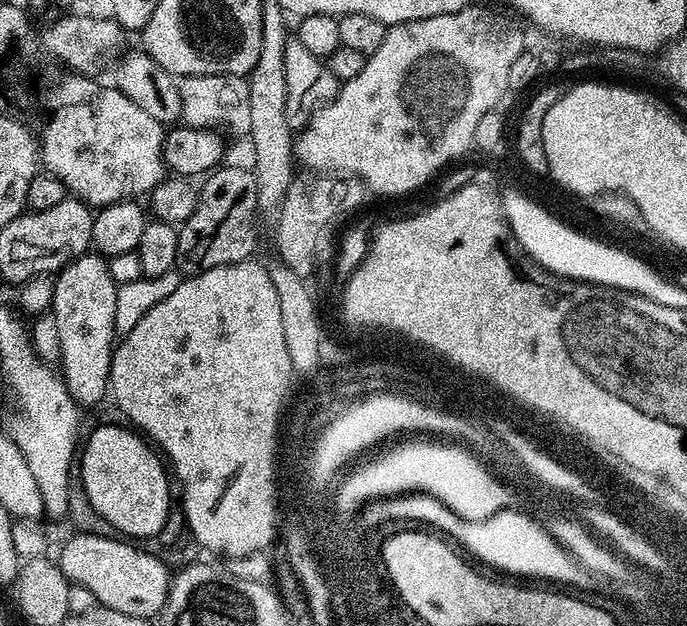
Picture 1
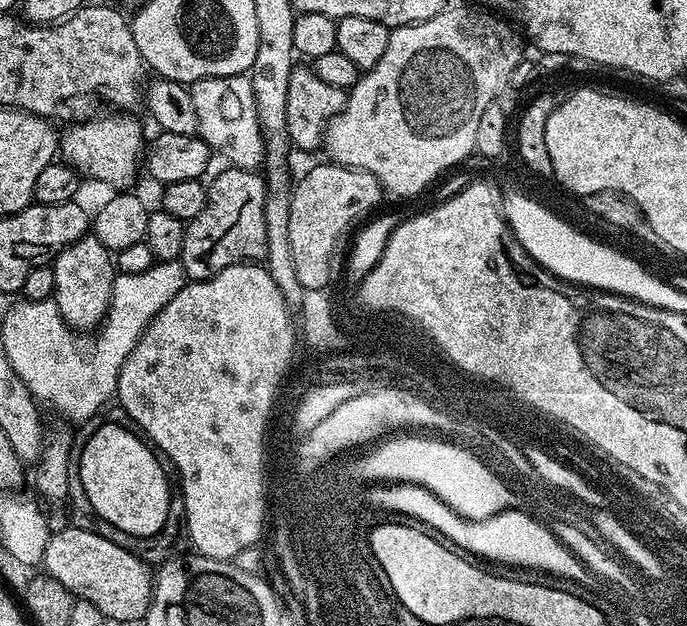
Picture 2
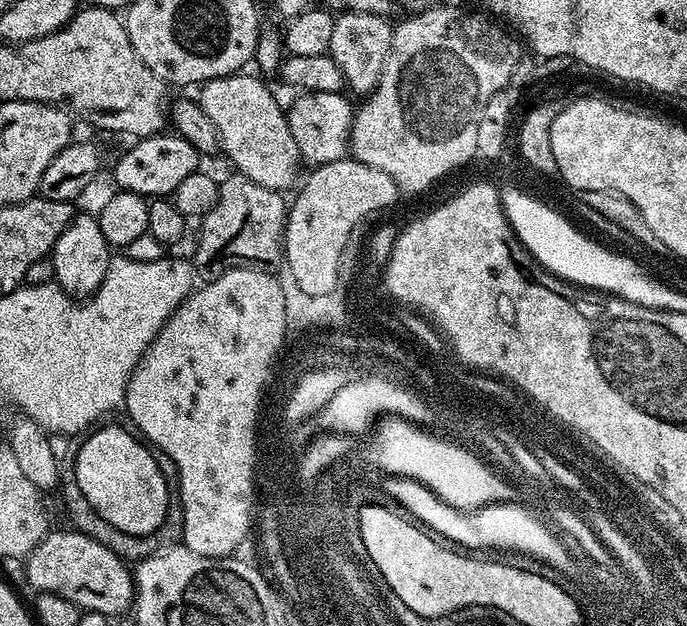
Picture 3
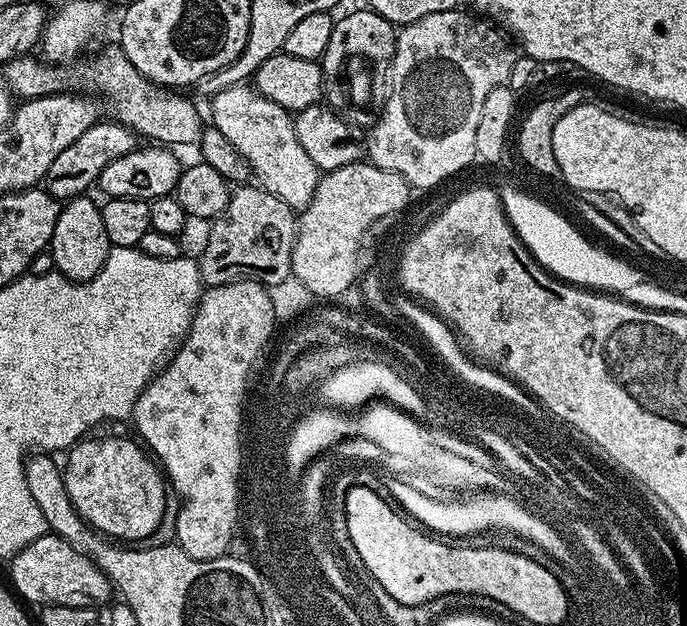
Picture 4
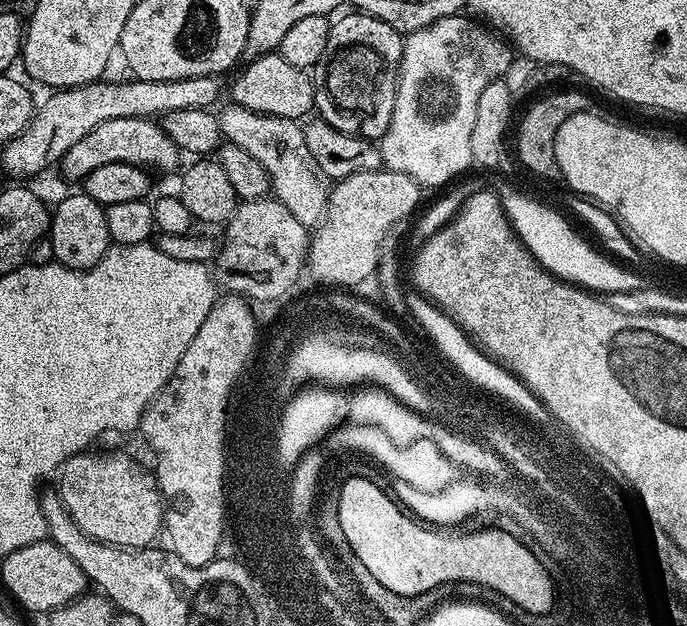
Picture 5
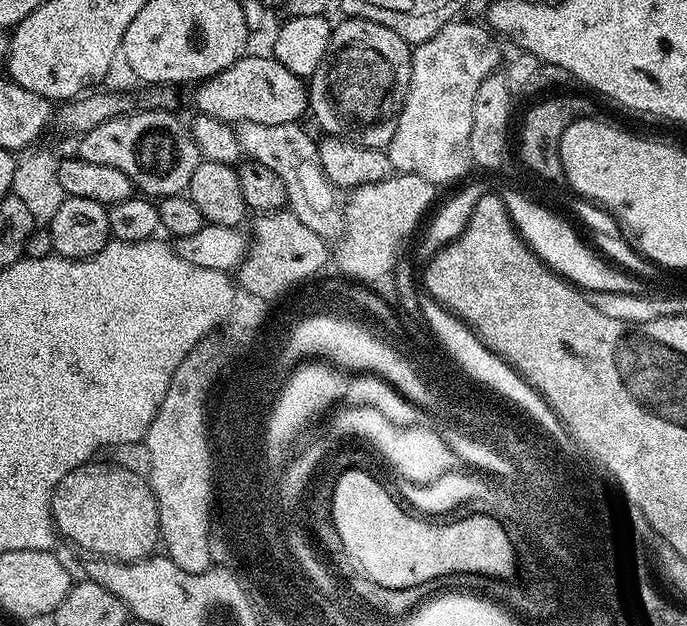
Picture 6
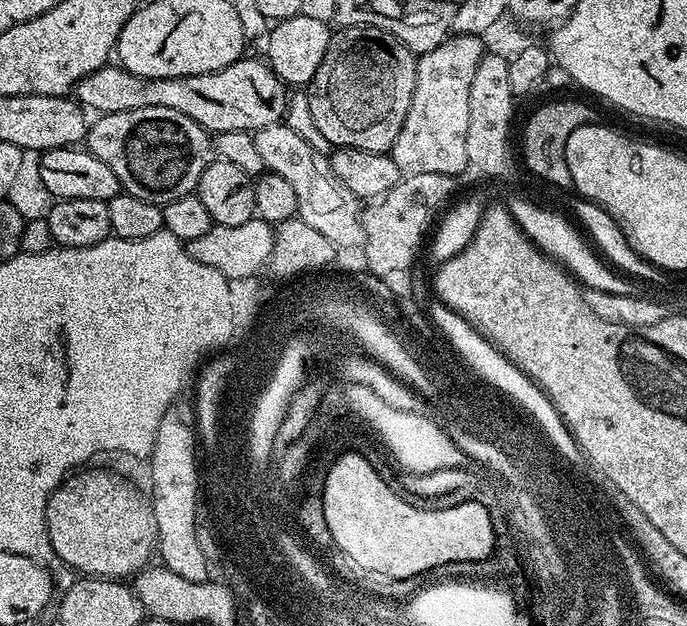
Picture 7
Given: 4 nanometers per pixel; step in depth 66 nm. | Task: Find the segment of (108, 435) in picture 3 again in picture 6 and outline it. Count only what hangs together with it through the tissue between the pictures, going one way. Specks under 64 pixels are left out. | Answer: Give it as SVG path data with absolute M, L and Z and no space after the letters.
M89 462L62 478L52 495L56 531L93 557L131 562L153 555L161 543L160 515L152 485L120 464Z

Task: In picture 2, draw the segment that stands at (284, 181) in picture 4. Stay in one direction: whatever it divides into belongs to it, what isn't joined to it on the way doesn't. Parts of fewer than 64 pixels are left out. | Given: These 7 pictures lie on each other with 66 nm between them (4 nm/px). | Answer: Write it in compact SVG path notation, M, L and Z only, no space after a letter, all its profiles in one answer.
M247 75L203 76L190 85L194 114L198 114L199 137L217 157L225 156L233 168L256 170L264 163L264 132L258 122L254 86Z

